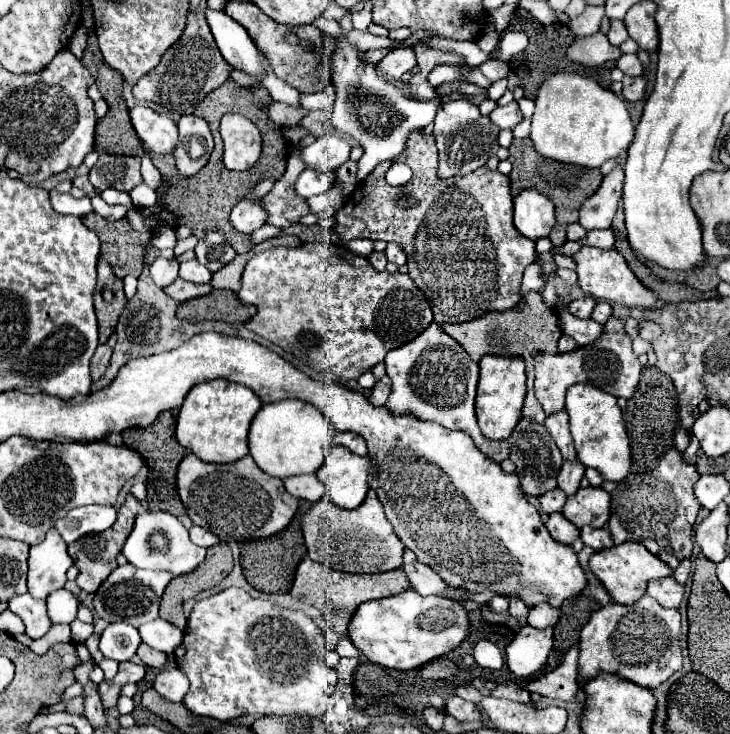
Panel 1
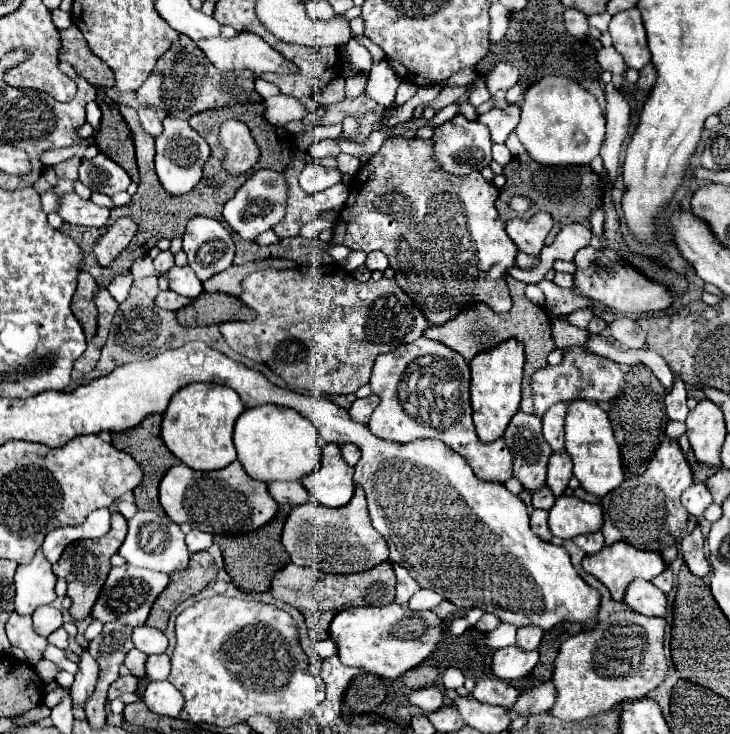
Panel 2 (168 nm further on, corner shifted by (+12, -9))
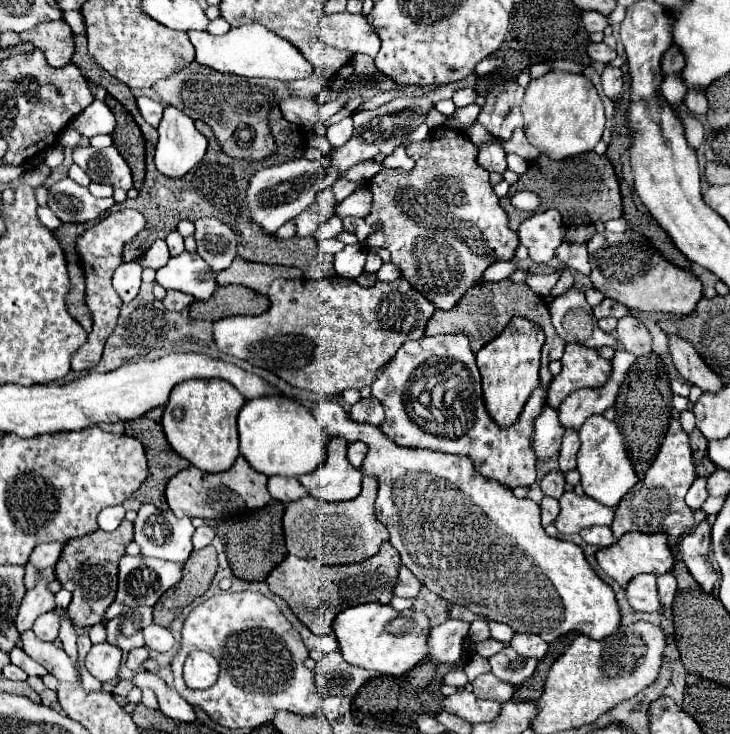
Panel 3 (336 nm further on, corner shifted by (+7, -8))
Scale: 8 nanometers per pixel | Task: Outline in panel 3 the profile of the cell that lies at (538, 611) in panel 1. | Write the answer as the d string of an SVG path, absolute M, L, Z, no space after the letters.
M517 633L509 643L521 657L535 657L541 659L547 653L547 643L539 635L531 633Z

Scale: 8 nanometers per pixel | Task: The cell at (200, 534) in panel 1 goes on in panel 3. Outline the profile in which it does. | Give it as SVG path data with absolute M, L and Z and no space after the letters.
M207 525L195 529L195 533L193 533L193 545L195 545L195 549L203 549L203 547L207 547L207 545L211 543L213 537L215 537L215 533L213 533L213 529L207 527Z

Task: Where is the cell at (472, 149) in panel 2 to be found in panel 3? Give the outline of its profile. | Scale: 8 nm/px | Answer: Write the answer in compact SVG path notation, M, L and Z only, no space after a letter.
M487 143L479 147L479 165L487 171L495 171L495 173L503 173L507 169L507 161L505 161L505 151L501 149L499 143Z

